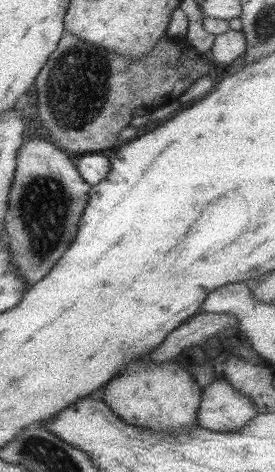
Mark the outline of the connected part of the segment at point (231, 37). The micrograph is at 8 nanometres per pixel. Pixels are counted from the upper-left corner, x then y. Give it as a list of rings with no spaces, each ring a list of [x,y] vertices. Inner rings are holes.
[[[228,28],[213,39],[207,56],[211,62],[233,65],[242,57],[245,50],[245,37],[241,31]]]

